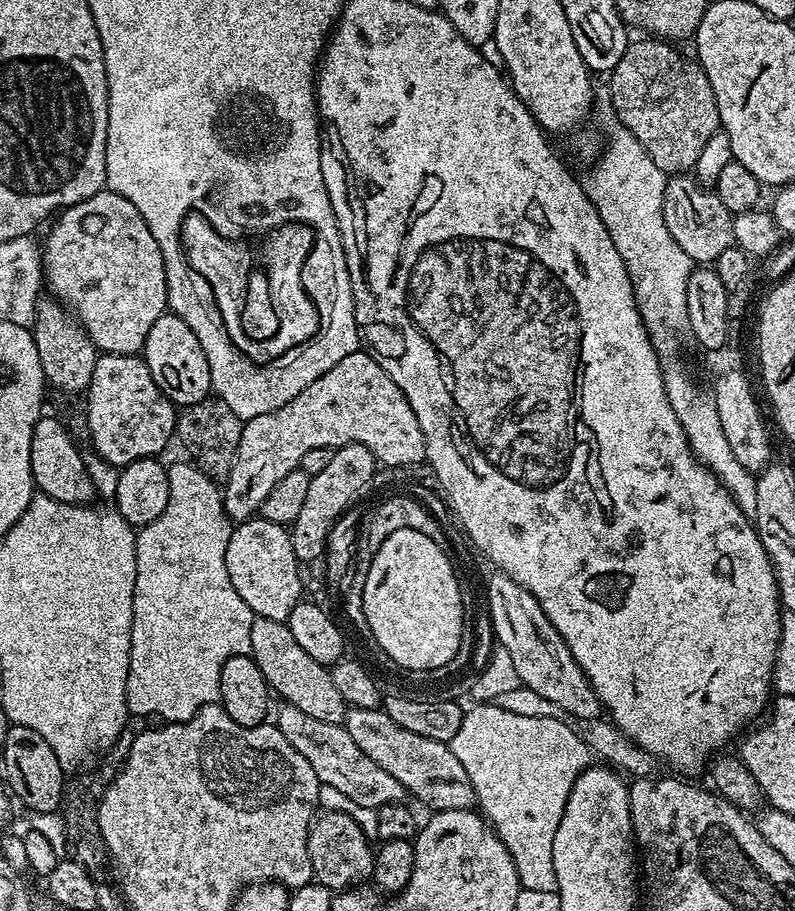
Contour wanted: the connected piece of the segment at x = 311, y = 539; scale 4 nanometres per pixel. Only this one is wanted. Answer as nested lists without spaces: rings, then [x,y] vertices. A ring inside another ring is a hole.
[[[347,444],[335,449],[329,464],[312,477],[310,490],[306,490],[306,498],[298,518],[290,525],[290,535],[297,561],[311,562],[324,556],[324,547],[328,544],[328,535],[332,527],[340,520],[340,515],[363,494],[378,469],[376,455],[366,450],[364,444]]]

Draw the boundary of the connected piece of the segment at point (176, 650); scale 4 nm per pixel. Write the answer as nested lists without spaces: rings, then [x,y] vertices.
[[[191,462],[185,464],[171,464],[167,465],[168,481],[172,484],[170,486],[170,498],[166,502],[166,510],[162,510],[162,514],[158,518],[154,518],[154,522],[150,522],[145,528],[139,529],[136,532],[136,577],[134,578],[134,614],[132,615],[132,629],[130,630],[130,670],[126,678],[126,702],[128,703],[129,713],[133,717],[136,716],[161,716],[159,719],[164,722],[179,722],[188,720],[194,714],[198,714],[202,710],[202,706],[207,704],[215,704],[220,699],[220,679],[222,678],[222,666],[226,666],[226,658],[234,658],[235,656],[247,656],[252,651],[250,646],[250,626],[253,622],[252,611],[250,606],[246,606],[246,602],[242,602],[242,597],[238,595],[238,590],[234,590],[234,585],[230,582],[230,574],[226,574],[226,546],[230,542],[230,534],[234,527],[233,521],[229,520],[226,510],[224,509],[224,502],[222,499],[222,488],[213,477],[208,476],[201,468],[197,468]]]

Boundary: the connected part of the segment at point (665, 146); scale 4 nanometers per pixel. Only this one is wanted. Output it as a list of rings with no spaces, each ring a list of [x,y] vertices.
[[[659,38],[633,39],[628,48],[618,58],[618,66],[610,73],[612,80],[608,84],[608,92],[612,95],[612,108],[616,111],[619,127],[630,130],[638,142],[642,142],[642,150],[654,158],[654,166],[658,166],[665,174],[688,174],[695,169],[698,157],[710,142],[713,134],[721,131],[718,102],[714,90],[710,86],[710,78],[706,78],[704,67],[691,55],[683,56],[679,47]]]

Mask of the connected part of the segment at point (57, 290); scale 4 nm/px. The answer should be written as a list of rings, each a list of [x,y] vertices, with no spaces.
[[[107,190],[63,209],[55,220],[48,241],[42,244],[47,291],[49,288],[49,293],[80,321],[101,353],[137,355],[143,349],[146,334],[150,334],[150,326],[168,312],[166,266],[150,226],[142,222],[142,214],[134,210],[131,202]]]

